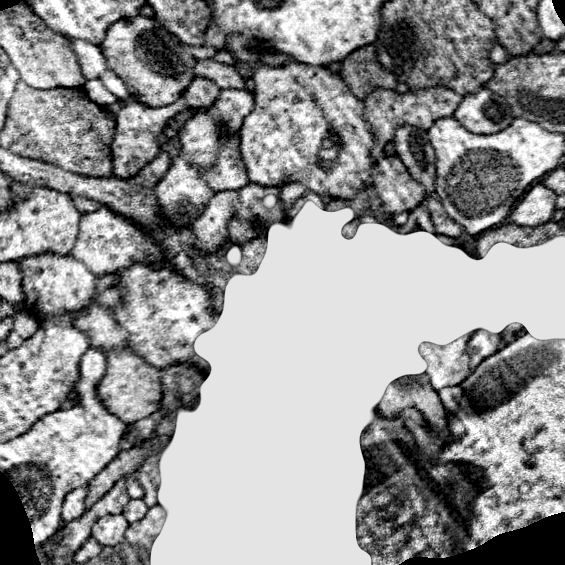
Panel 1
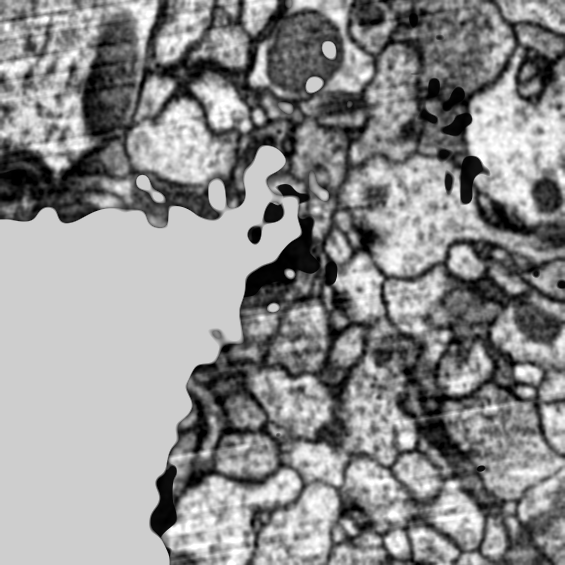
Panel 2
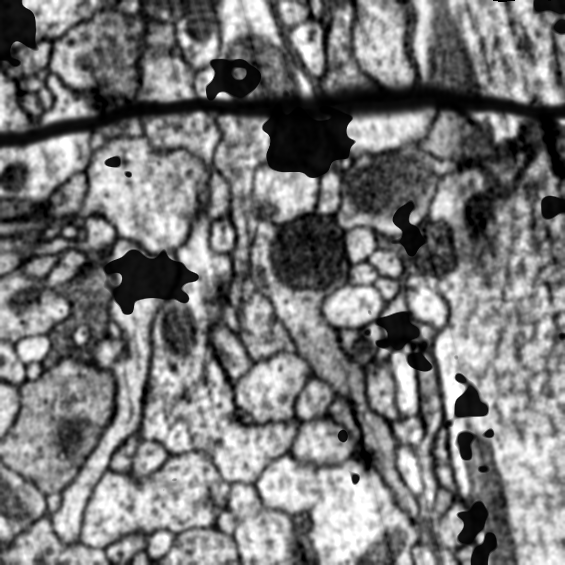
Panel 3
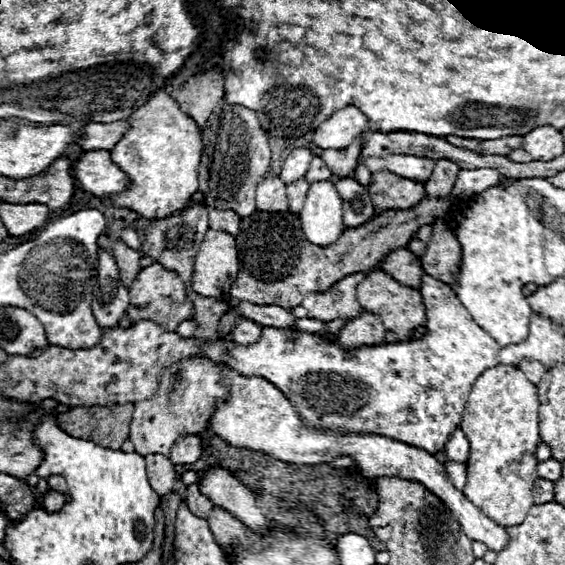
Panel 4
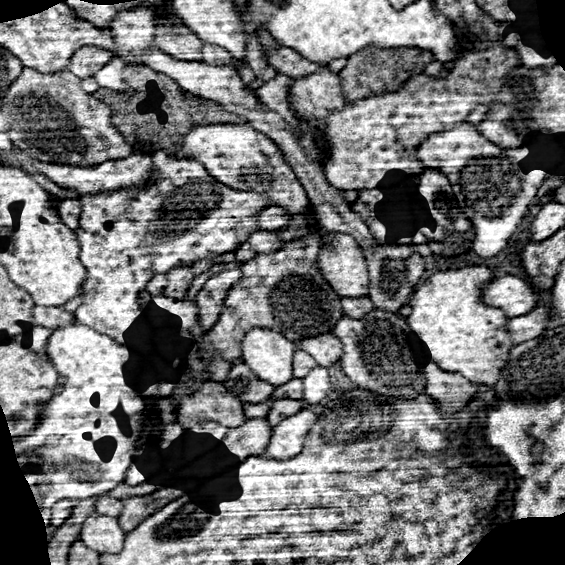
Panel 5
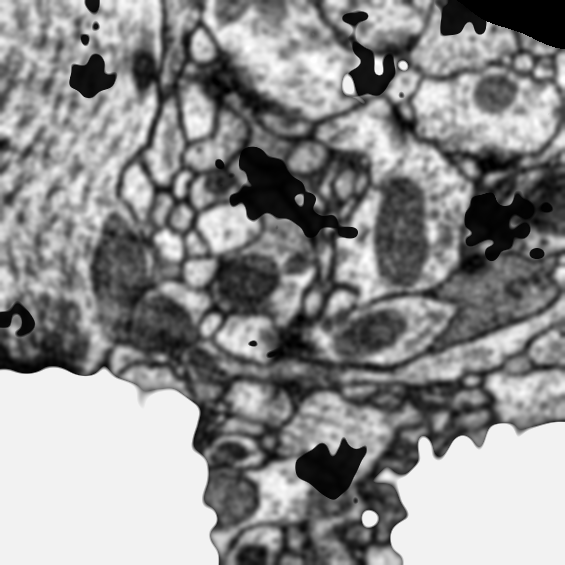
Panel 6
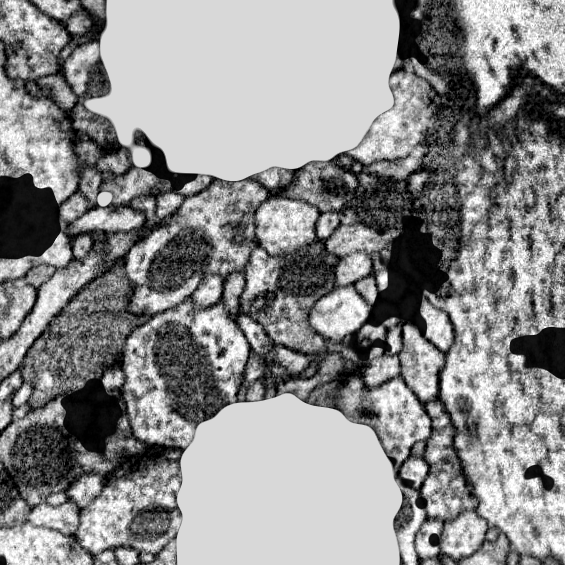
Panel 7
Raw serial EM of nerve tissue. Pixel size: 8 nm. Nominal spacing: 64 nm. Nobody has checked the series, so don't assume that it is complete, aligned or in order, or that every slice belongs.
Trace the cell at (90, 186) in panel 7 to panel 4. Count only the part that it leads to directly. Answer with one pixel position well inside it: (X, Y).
(188, 449)

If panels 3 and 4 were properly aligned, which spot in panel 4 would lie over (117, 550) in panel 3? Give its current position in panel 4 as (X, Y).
(536, 491)

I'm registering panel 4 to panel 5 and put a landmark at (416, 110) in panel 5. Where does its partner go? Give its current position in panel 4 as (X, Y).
(88, 380)

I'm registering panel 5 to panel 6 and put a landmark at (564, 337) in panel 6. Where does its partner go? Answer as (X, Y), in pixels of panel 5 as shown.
(160, 33)

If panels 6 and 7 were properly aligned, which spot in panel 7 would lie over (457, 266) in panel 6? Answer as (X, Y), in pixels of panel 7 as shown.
(125, 358)

